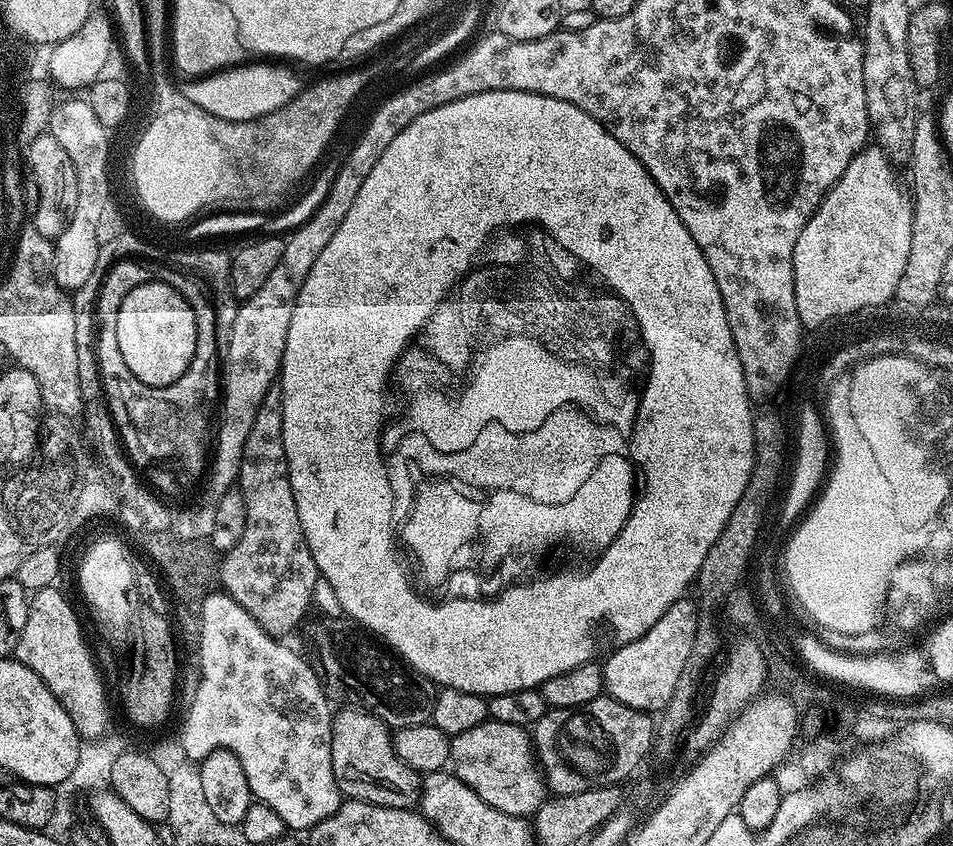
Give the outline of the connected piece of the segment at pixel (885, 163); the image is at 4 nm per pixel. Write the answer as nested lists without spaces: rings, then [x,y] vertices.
[[[865,146],[846,166],[842,178],[824,196],[818,210],[806,222],[798,242],[794,242],[792,269],[795,272],[796,300],[808,300],[808,320],[816,324],[827,316],[848,312],[849,309],[876,310],[896,295],[898,278],[902,278],[902,264],[910,258],[910,230],[912,205],[909,197],[900,193],[893,161],[877,146]]]

